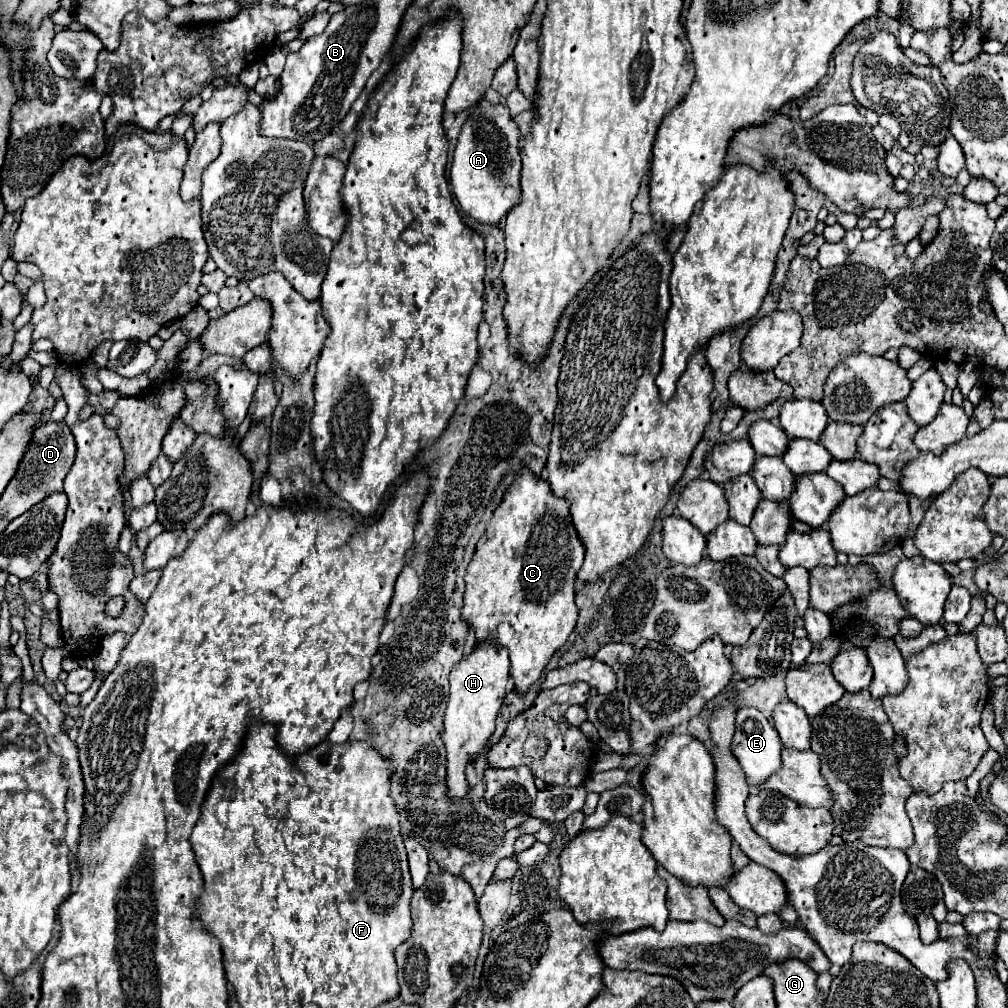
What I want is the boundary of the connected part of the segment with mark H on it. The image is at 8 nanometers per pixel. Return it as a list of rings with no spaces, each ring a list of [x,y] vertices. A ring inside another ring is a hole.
[[[486,642],[486,644],[478,644],[474,652],[468,658],[460,660],[450,674],[450,696],[446,706],[444,730],[442,730],[442,742],[446,746],[446,760],[448,760],[446,796],[450,800],[460,800],[468,794],[466,768],[486,748],[488,738],[494,734],[496,716],[506,696],[506,686],[510,678],[508,668],[510,668],[510,660],[506,648],[498,648]]]

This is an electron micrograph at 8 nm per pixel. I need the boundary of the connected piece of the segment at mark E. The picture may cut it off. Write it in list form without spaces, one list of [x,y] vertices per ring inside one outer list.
[[[740,708],[738,710],[736,732],[734,732],[730,748],[732,748],[734,758],[740,762],[750,788],[760,788],[764,784],[764,780],[768,780],[768,776],[772,776],[772,772],[780,770],[780,764],[782,764],[780,756],[782,756],[784,746],[780,744],[780,736],[778,736],[776,728],[756,708]]]

